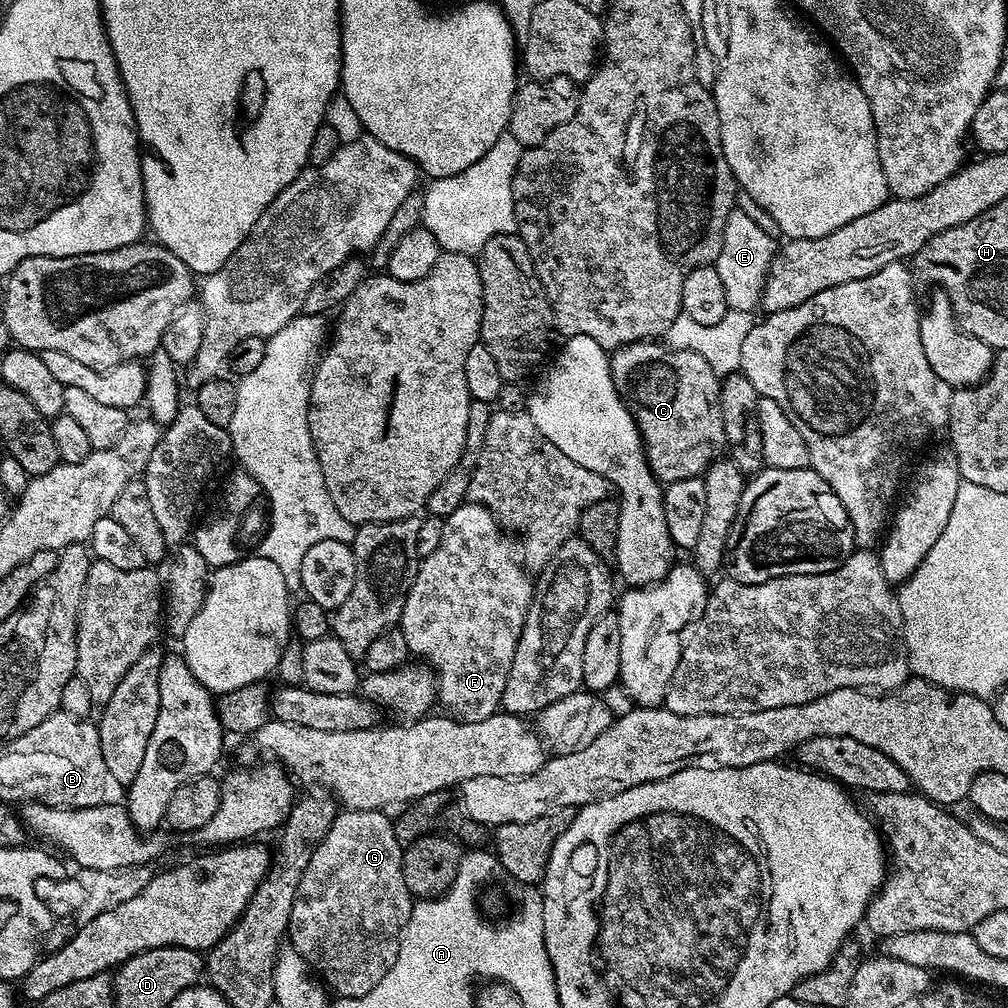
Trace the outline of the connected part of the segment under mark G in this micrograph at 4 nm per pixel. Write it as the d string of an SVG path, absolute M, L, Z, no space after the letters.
M370 810L337 811L326 838L322 838L322 842L317 846L310 858L310 866L306 866L306 874L302 874L302 882L298 886L298 894L294 898L294 910L292 911L292 922L290 925L291 947L296 949L297 954L308 963L313 973L333 993L336 991L335 995L340 998L345 996L358 998L362 994L370 994L370 990L374 990L374 986L378 986L378 982L382 982L382 978L386 978L386 974L390 974L390 970L398 958L400 939L403 938L406 926L410 922L414 897L411 890L406 886L406 878L404 877L404 848L398 837L396 837L393 817L388 817L388 815L389 813L384 810L375 812Z

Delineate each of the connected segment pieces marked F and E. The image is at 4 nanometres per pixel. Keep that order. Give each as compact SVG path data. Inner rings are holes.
M466 502L458 506L454 514L444 517L442 542L438 542L438 550L434 550L434 554L421 559L398 628L403 632L413 657L432 660L428 662L436 677L438 704L444 707L441 709L447 715L457 720L478 722L482 718L490 718L500 708L506 678L514 662L514 650L518 650L518 638L532 605L534 580L528 575L530 572L522 563L517 541L501 528L490 510L480 504Z
M734 210L726 222L722 250L714 267L726 289L729 309L733 312L752 312L761 303L764 282L768 277L772 259L777 254L778 244L772 241L771 234L754 217L740 211Z

